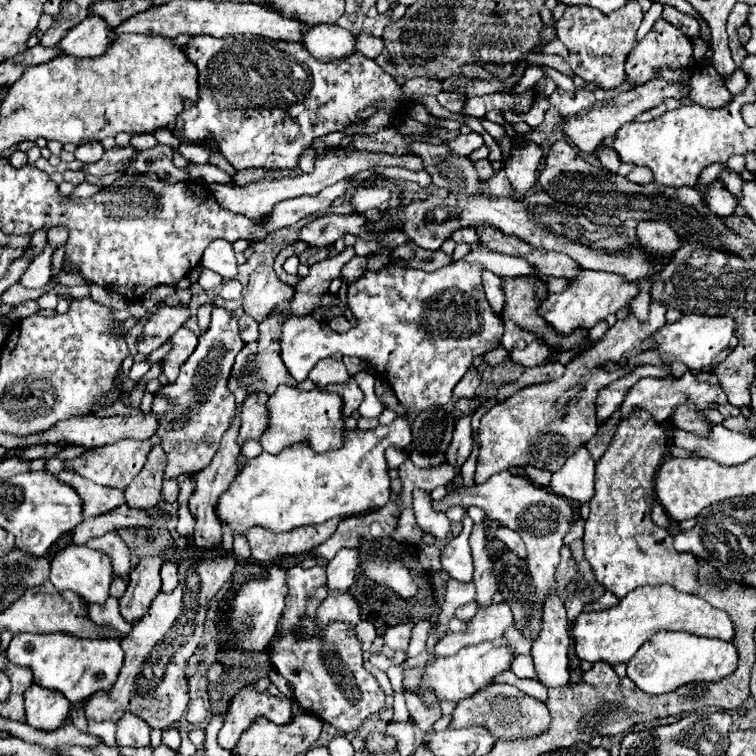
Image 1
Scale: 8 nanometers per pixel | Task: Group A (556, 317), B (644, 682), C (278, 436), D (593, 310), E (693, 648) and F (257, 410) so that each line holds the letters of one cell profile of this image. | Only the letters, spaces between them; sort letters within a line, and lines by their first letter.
A D
B E
C
F

